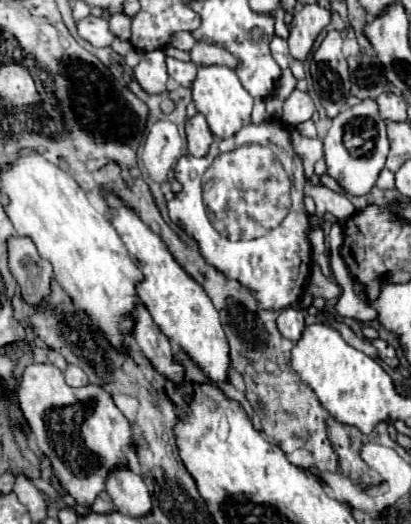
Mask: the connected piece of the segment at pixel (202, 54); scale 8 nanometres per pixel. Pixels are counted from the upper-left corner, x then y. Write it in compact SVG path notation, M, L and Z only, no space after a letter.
M197 41L191 49L191 61L195 65L227 65L231 69L237 65L237 59L227 49L203 41Z

